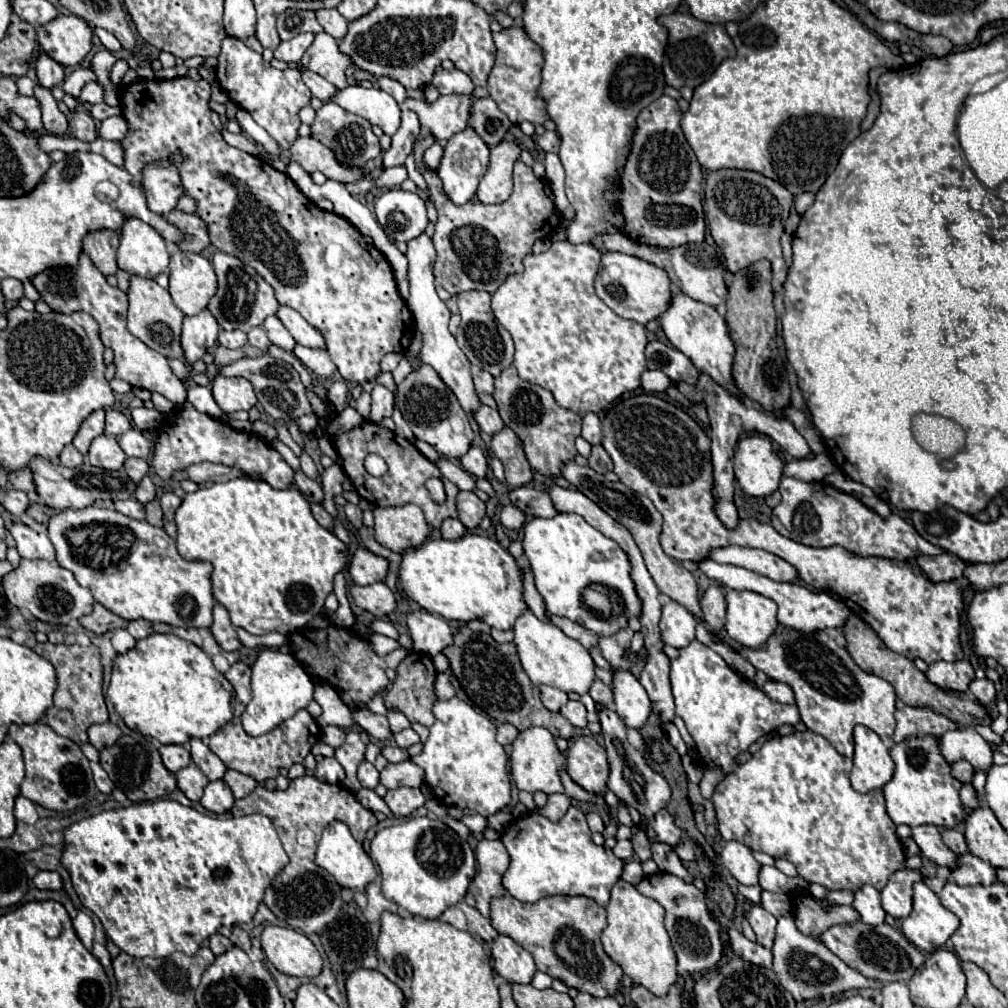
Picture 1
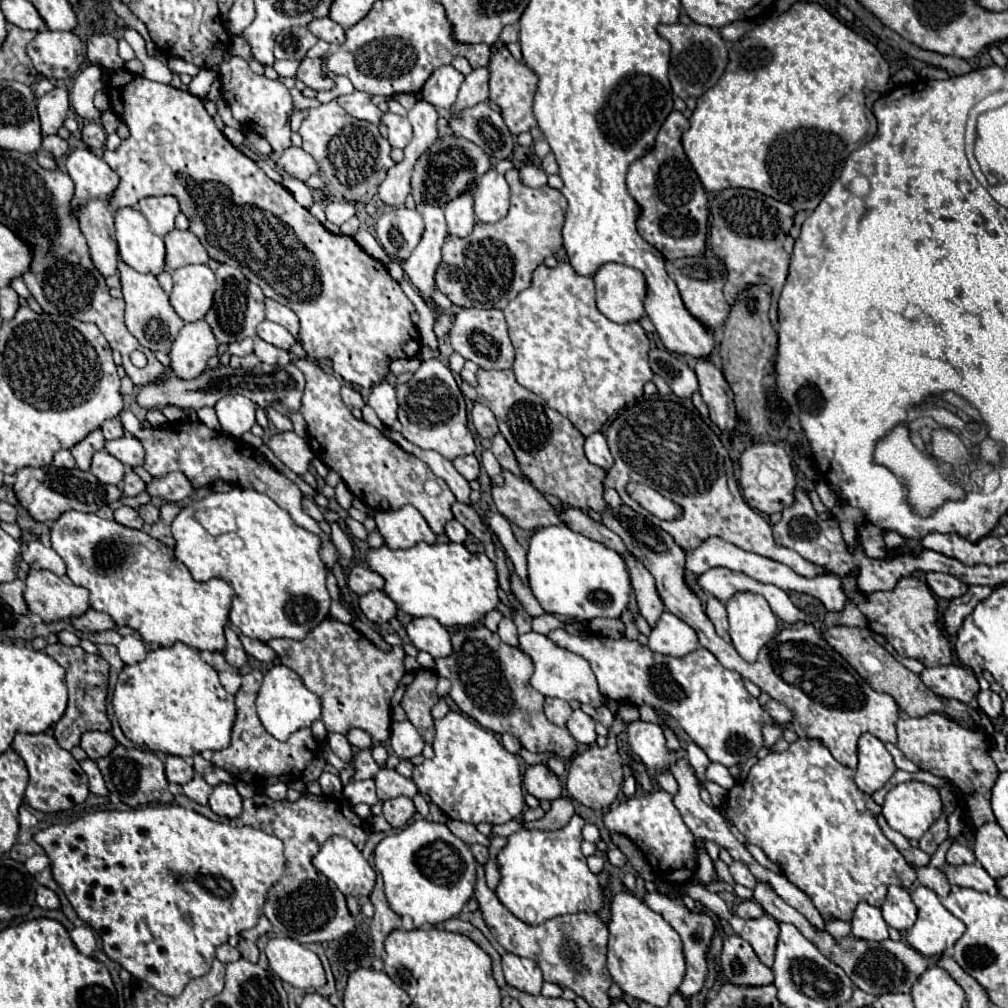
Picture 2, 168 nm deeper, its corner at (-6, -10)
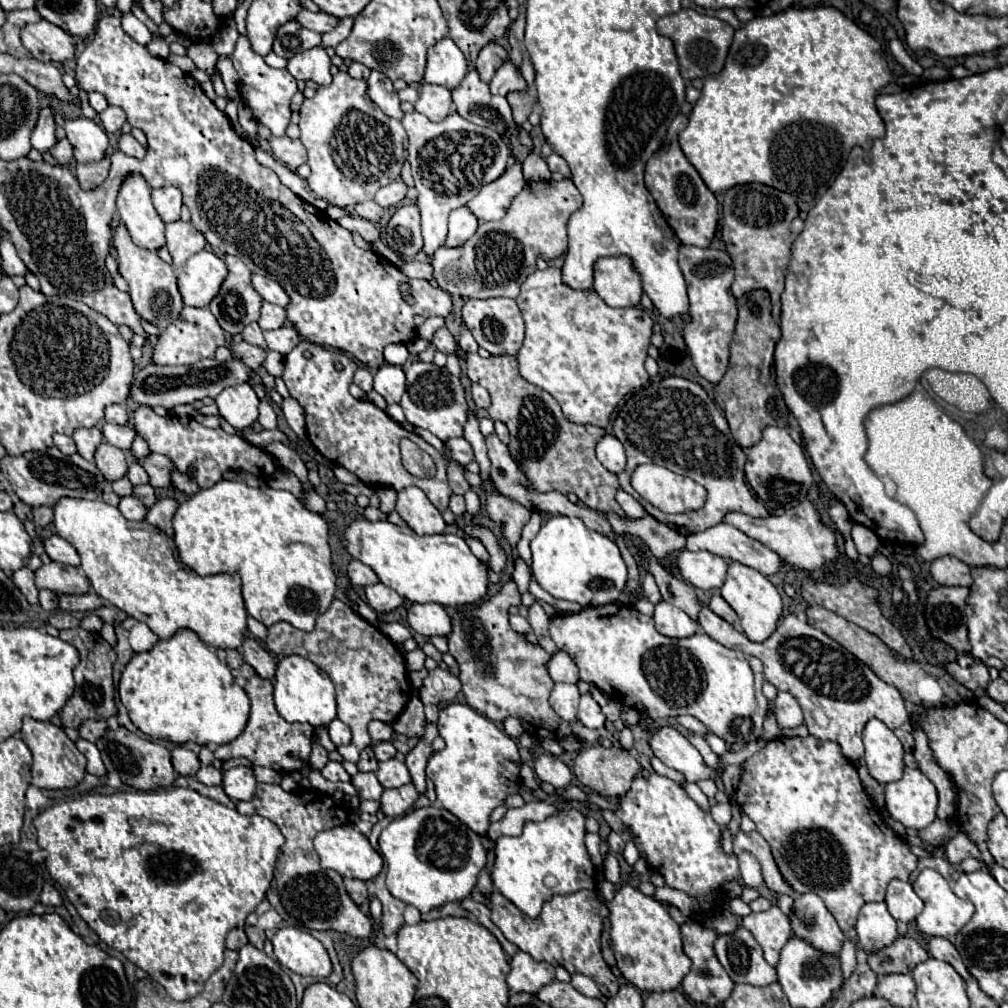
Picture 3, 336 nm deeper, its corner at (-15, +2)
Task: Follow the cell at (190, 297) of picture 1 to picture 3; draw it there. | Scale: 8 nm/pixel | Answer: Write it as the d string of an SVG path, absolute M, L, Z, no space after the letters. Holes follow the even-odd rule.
M213 251L195 253L179 269L179 293L183 303L189 307L207 307L211 299L219 293L223 279L227 277L227 267L221 257Z

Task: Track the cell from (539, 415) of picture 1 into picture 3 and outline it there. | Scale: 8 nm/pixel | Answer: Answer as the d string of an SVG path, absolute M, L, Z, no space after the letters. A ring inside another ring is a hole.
M469 353L467 355L467 375L469 375L469 379L473 383L479 383L489 391L489 395L491 395L489 415L491 415L491 419L499 419L509 427L509 433L511 433L509 451L511 451L513 459L521 465L521 469L527 473L527 479L531 481L531 487L535 491L553 491L553 489L557 489L557 491L561 491L565 495L575 491L575 495L587 507L595 509L595 511L601 511L601 513L615 511L615 513L623 515L623 509L615 501L615 493L619 489L617 475L611 473L609 469L605 469L595 457L595 443L599 441L599 437L605 435L605 429L593 427L593 425L573 425L571 421L567 421L563 411L559 409L559 403L547 391L531 385L529 381L525 381L519 375L517 359L511 357L511 355L483 359L477 353Z

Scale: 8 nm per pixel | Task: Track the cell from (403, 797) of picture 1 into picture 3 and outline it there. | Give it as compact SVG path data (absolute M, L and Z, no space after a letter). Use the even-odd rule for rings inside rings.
M413 783L397 787L397 789L385 789L381 797L381 811L389 817L401 817L413 807L417 797L419 793Z

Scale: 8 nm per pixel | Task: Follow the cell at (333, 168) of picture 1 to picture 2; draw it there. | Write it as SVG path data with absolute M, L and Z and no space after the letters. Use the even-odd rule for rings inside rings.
M288 147L282 155L276 157L274 163L280 171L300 181L306 181L310 175L318 173L318 165L314 165L314 159L302 147Z

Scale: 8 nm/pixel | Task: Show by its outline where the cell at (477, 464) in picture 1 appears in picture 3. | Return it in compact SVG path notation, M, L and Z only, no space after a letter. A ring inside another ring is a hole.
M457 437L457 439L449 439L445 441L445 445L451 449L451 455L457 463L461 463L463 467L469 465L471 461L475 461L475 455L473 455L473 447L471 443L465 439L465 437Z

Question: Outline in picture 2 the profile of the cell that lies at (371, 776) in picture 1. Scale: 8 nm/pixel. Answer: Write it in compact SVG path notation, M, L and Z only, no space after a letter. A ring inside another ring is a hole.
M368 779L368 781L350 781L346 787L344 787L344 799L350 803L350 805L358 805L358 803L366 803L366 805L374 805L378 803L378 797L376 797L376 789L374 789L374 781Z

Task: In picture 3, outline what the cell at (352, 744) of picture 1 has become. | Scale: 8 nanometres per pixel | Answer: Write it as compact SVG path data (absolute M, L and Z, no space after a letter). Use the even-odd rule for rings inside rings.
M381 741L381 743L373 745L373 753L375 753L377 761L387 761L387 759L395 757L397 751L395 751L395 747L389 741Z

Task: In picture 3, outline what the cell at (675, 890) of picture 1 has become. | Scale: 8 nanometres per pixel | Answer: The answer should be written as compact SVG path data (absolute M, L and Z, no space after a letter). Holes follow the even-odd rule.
M689 919L689 921L685 921L681 925L681 937L683 937L683 949L685 949L685 953L693 961L689 975L683 979L683 991L685 991L685 995L689 999L693 999L693 1001L707 1003L707 1005L719 1005L719 1003L723 1003L729 997L729 993L733 991L735 983L731 981L731 977L725 973L725 969L719 965L719 959L715 957L713 943L719 937L719 933L713 927L705 927L705 925L699 925L697 921Z

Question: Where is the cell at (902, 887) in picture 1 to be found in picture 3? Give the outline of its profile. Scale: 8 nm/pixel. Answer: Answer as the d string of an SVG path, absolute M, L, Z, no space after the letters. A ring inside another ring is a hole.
M893 879L887 887L887 897L885 903L889 907L889 913L897 921L913 921L921 911L923 911L923 901L917 897L913 891L913 885L909 881L899 881Z

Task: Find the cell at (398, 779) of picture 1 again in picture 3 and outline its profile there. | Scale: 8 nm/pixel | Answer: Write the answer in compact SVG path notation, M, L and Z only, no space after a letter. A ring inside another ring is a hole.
M395 757L389 759L389 761L379 763L377 779L387 789L391 789L391 787L403 787L403 785L411 783L411 775L407 773L407 765L397 761Z

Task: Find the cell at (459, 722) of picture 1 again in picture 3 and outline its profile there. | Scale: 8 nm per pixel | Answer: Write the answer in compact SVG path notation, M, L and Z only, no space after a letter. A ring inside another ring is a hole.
M449 703L443 707L437 729L445 741L445 749L435 751L427 763L427 777L435 783L437 801L469 829L485 835L491 811L503 805L509 795L519 793L519 747L493 721L465 703Z

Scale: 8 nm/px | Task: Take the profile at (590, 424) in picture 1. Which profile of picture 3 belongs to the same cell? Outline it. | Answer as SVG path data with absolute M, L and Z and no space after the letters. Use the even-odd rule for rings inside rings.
M605 435L597 445L597 459L613 473L625 469L625 449L615 435Z

